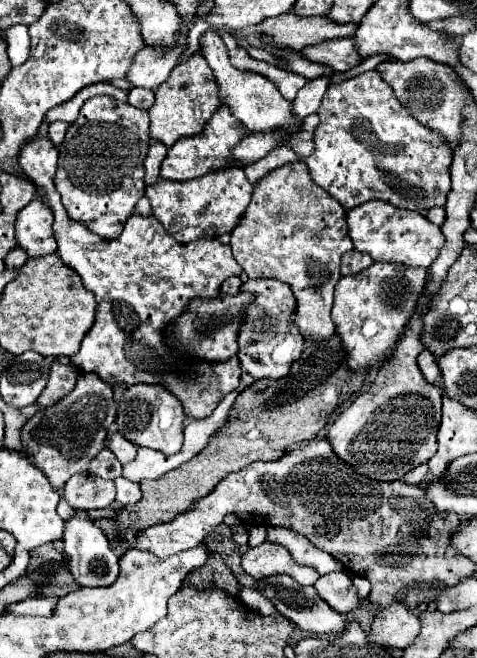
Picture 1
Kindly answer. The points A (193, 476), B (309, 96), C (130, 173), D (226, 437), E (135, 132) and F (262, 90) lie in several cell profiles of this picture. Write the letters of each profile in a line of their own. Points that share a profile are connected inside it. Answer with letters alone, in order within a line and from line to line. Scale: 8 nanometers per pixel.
A D
B
C E
F

